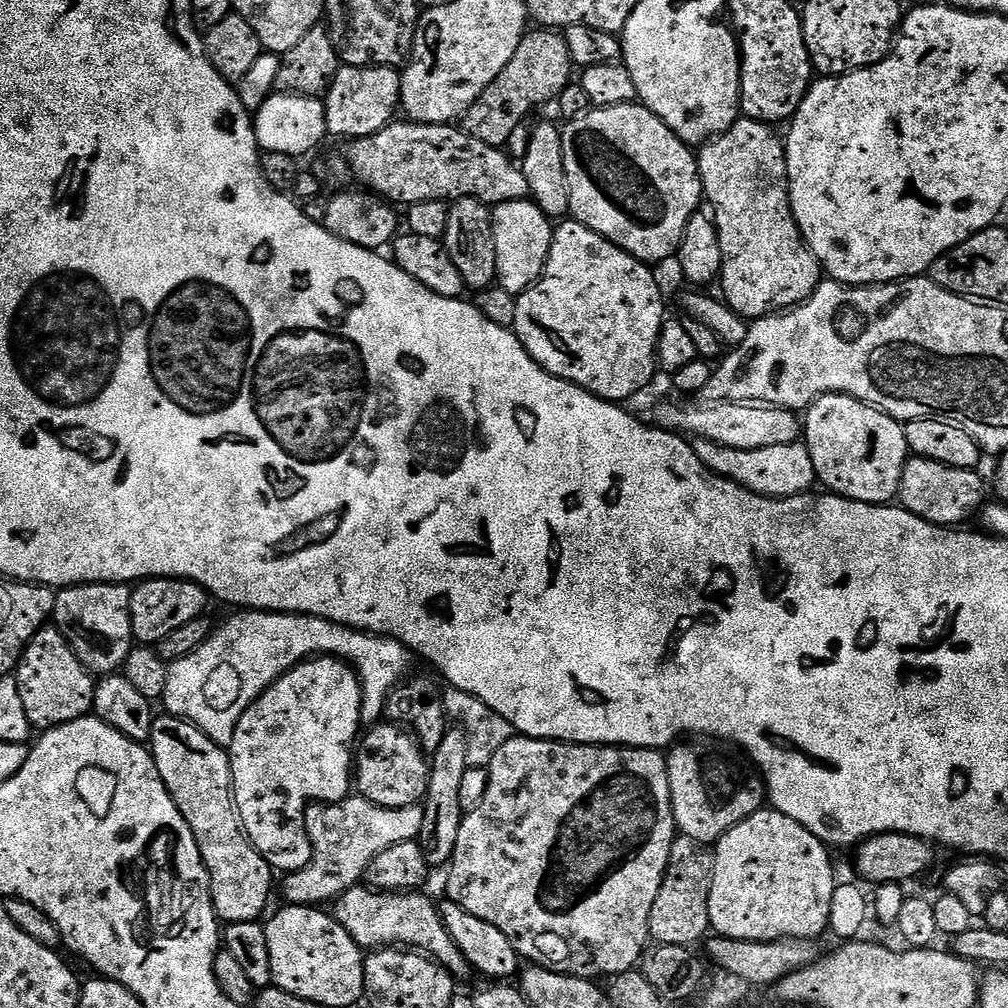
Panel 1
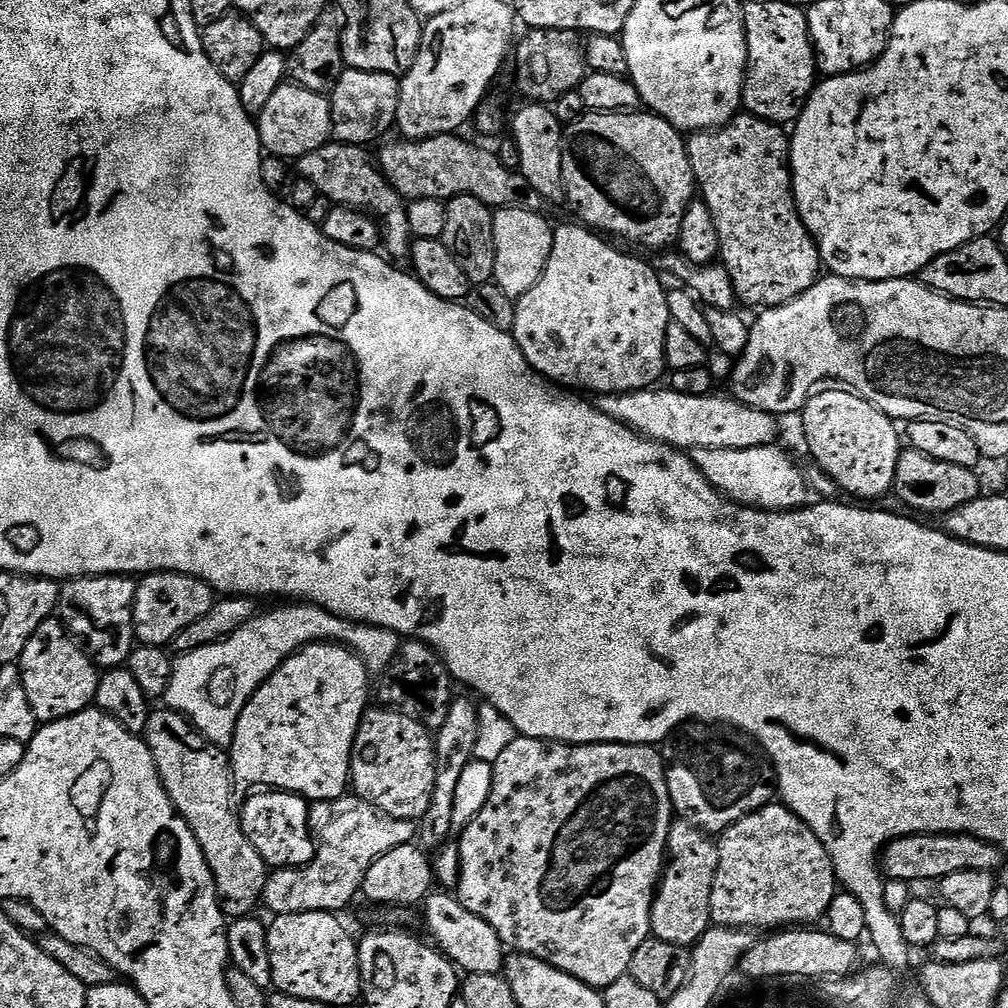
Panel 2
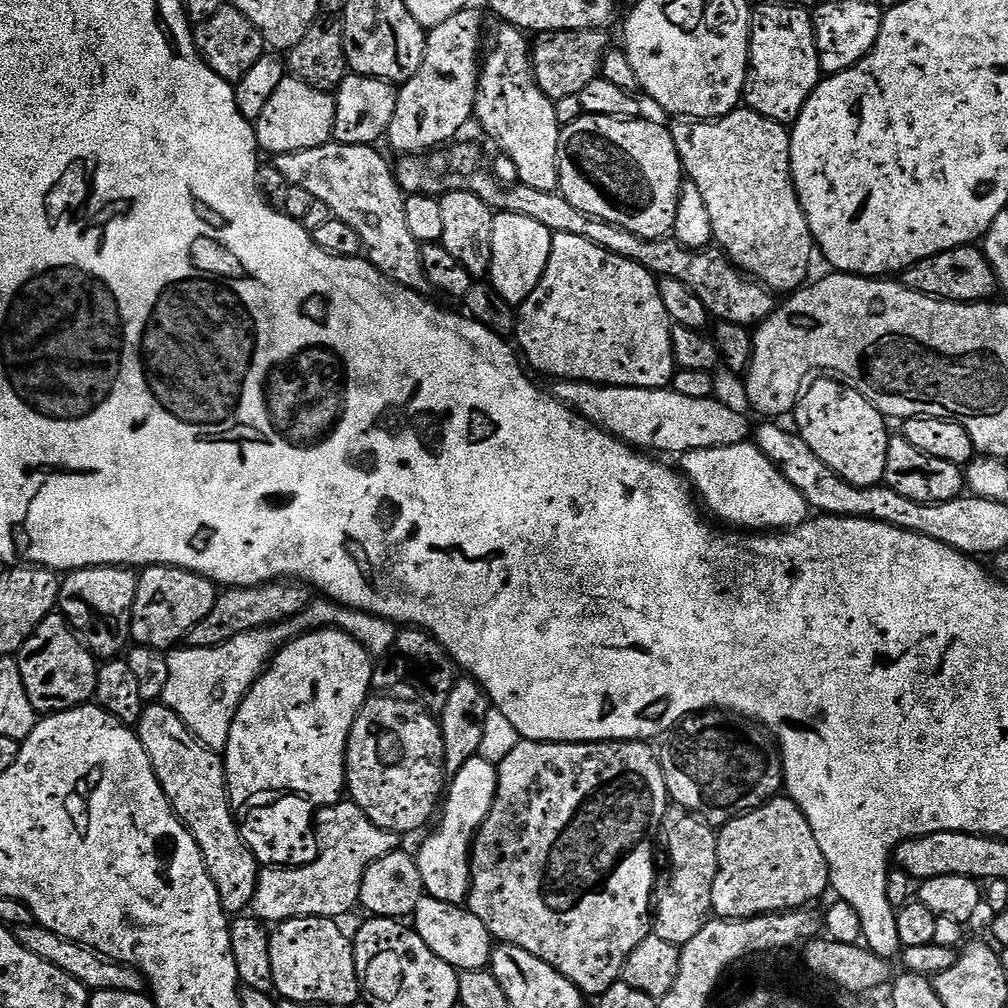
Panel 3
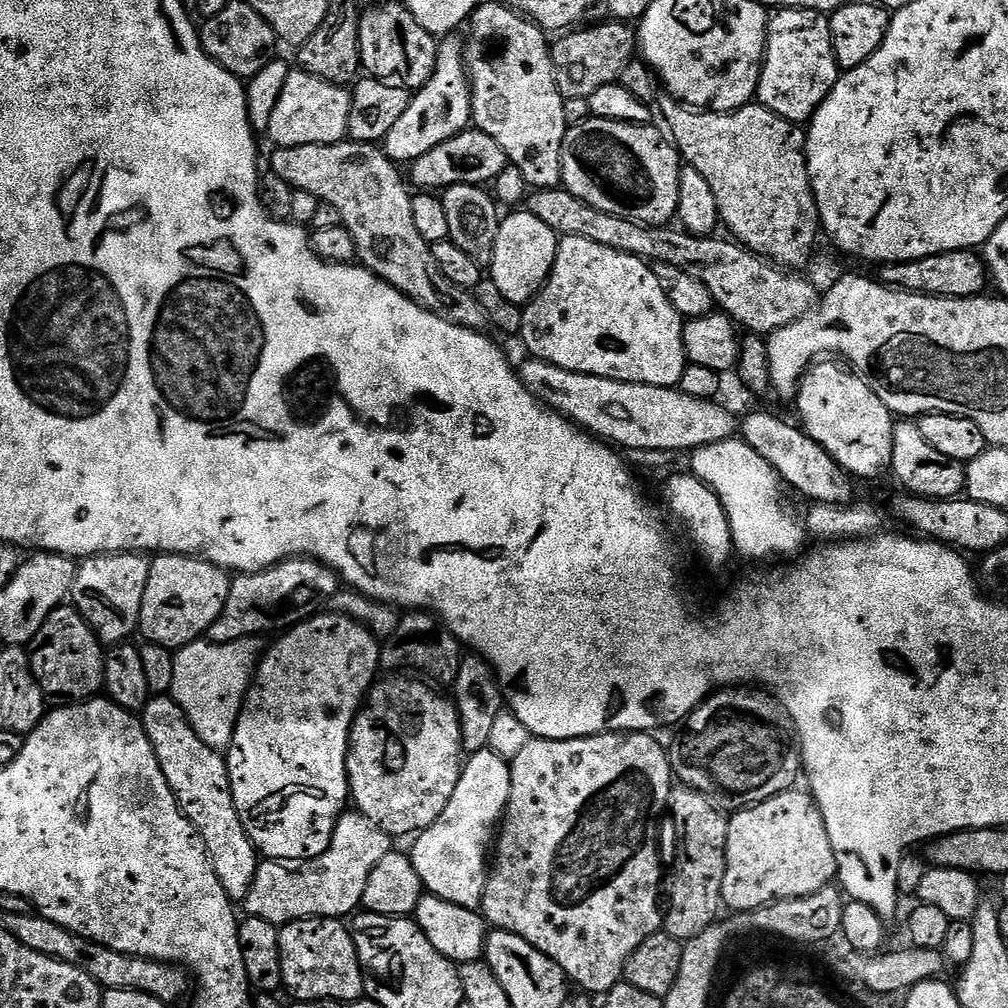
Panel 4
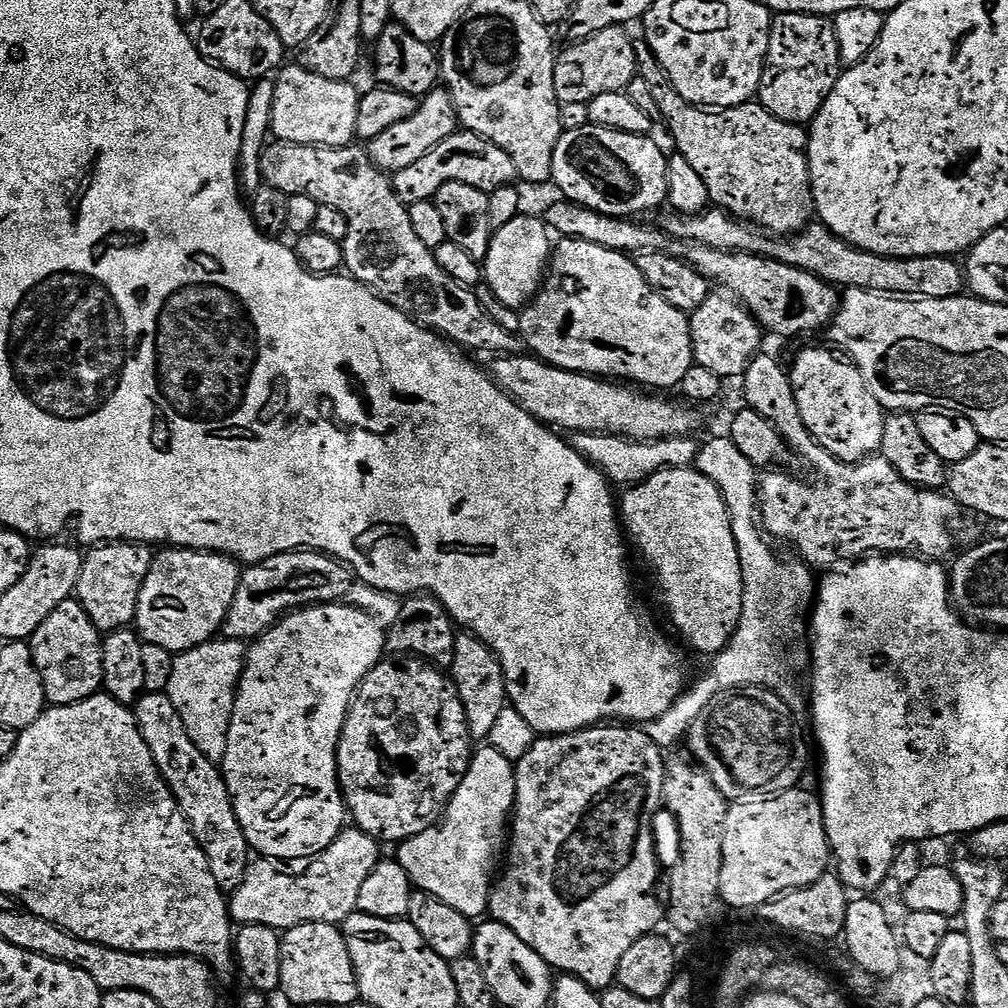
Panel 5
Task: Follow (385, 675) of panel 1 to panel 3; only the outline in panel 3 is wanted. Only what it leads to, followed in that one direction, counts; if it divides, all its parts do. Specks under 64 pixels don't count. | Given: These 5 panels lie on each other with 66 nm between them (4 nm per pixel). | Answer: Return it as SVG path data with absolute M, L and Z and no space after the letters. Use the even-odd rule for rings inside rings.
M327 598L313 599L308 608L300 615L282 624L273 624L270 628L250 630L230 638L222 646L213 648L181 647L167 653L170 666L170 678L166 681L162 702L174 710L186 722L193 734L213 752L223 753L228 744L230 726L236 717L236 711L256 679L267 669L271 659L289 640L307 632L316 632L320 628L337 628L359 642L372 657L385 656L390 650L398 631L398 625L392 620L375 616L362 610L347 608L345 604Z

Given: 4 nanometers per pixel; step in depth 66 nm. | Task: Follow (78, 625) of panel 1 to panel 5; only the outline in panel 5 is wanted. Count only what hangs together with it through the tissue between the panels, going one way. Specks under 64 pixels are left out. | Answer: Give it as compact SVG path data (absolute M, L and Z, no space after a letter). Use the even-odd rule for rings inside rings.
M105 542L85 555L75 595L101 634L117 632L135 621L136 603L142 596L142 582L150 574L153 555L149 545L131 542Z

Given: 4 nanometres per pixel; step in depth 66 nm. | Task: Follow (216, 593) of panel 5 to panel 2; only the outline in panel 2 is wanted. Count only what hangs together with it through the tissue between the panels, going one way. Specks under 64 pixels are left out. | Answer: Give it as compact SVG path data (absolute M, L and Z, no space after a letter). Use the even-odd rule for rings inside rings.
M154 572L137 583L132 603L132 631L141 644L171 645L172 639L190 622L198 622L213 606L214 590L204 580L181 572Z

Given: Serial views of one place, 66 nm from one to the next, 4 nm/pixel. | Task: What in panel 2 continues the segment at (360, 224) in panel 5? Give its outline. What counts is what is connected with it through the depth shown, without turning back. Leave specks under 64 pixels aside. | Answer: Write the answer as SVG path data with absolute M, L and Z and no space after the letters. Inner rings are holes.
M329 142L318 150L301 156L298 161L299 179L314 182L317 193L327 196L333 205L345 208L357 208L367 212L373 218L382 219L382 248L393 261L407 261L412 251L413 235L408 221L408 210L403 196L399 196L390 186L384 173L380 171L377 161L367 156L363 147L355 144Z

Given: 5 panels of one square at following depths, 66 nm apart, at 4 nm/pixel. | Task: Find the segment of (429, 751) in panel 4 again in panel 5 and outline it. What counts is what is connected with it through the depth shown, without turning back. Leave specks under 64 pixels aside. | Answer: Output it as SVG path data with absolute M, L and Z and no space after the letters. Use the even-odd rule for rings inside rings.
M415 654L381 660L370 674L366 674L352 698L352 708L348 711L336 751L340 791L344 793L351 819L352 816L356 819L353 820L355 827L367 836L373 836L377 842L403 842L422 834L447 808L466 774L473 751L466 710L451 675Z

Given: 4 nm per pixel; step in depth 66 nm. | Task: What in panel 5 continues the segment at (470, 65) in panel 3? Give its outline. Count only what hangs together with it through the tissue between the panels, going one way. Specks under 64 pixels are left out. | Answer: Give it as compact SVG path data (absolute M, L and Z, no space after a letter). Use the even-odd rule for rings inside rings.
M433 90L417 103L416 113L406 122L398 122L398 126L390 126L390 130L382 130L378 138L367 141L368 156L372 163L383 172L389 174L418 162L425 154L430 154L446 138L450 138L458 130L458 117L455 102L448 90Z

